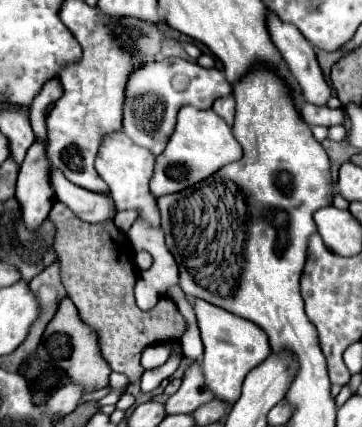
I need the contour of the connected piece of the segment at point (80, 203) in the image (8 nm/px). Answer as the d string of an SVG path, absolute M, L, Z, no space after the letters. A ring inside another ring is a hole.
M51 170L51 180L53 180L53 190L57 192L57 200L67 204L81 220L99 224L99 222L107 222L107 220L115 218L117 206L115 206L113 198L73 186L57 170Z

